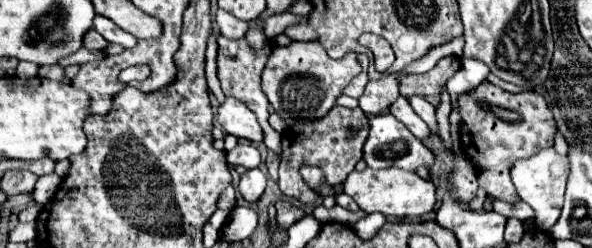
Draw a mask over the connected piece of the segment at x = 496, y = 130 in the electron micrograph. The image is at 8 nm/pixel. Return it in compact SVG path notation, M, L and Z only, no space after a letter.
M482 83L470 93L460 95L458 105L462 115L462 151L472 161L472 165L478 167L478 185L494 199L516 203L518 195L510 181L510 165L518 159L530 157L540 149L554 145L556 121L546 105L546 99L536 91L524 91L514 95L502 91L492 83Z

